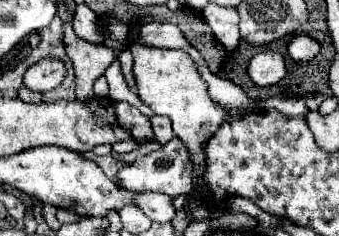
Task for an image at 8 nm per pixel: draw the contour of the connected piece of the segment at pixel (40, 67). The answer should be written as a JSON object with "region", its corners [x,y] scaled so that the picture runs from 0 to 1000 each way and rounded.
{"region":[[[130,242],[71,309],[71,360],[94,386],[130,394],[165,377],[189,343],[189,326],[195,326],[189,258],[165,242]]]}

